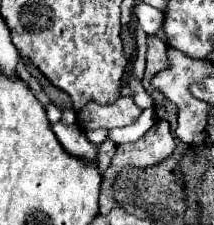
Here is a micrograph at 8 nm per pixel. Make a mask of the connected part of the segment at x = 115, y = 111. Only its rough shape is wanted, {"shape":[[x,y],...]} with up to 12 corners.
{"shape":[[131,97],[111,105],[85,103],[77,123],[89,129],[113,129],[135,123],[141,109]]}

